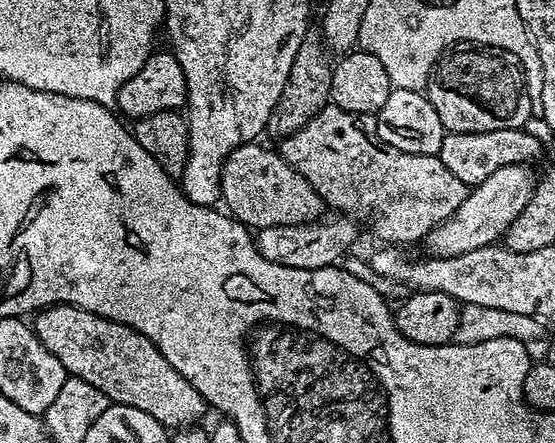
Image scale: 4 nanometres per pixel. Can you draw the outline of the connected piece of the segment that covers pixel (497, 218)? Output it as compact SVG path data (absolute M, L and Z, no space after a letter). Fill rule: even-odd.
M520 163L507 165L495 169L487 181L476 184L456 213L437 227L432 227L425 236L423 243L429 246L428 254L433 257L455 257L496 244L533 195L535 175L529 170L528 166Z

